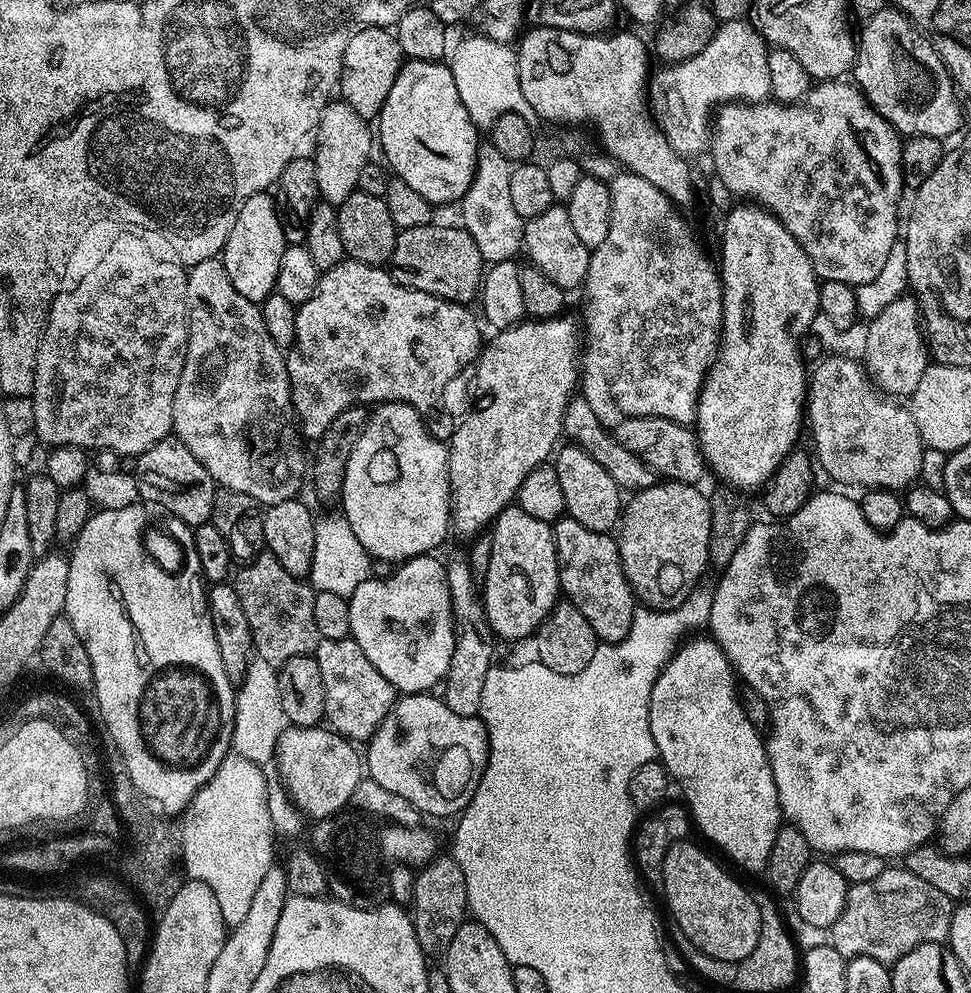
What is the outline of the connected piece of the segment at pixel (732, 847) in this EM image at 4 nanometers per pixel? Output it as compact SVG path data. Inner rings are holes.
M704 634L685 639L658 674L648 707L650 734L660 763L669 777L680 783L680 792L701 834L746 871L761 871L768 867L774 838L782 826L778 786L774 786L765 741L748 719L738 692L736 696L738 677L732 664L715 640L700 635Z

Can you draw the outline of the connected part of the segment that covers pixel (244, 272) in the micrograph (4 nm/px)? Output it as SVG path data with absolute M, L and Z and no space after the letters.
M267 191L254 194L240 204L238 218L234 218L234 226L230 226L230 234L224 243L222 259L226 274L230 274L230 283L234 290L242 294L242 298L250 298L250 302L261 305L265 299L277 291L276 279L278 268L285 250L280 208L277 201L268 197Z

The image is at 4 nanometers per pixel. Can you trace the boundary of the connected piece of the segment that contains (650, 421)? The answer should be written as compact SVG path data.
M639 416L638 418L626 418L621 424L615 425L614 435L626 450L636 455L641 462L652 469L657 477L663 478L665 481L678 480L681 484L699 485L704 472L706 476L706 465L704 456L700 453L697 433L687 424L679 424L673 420L658 418L657 416Z

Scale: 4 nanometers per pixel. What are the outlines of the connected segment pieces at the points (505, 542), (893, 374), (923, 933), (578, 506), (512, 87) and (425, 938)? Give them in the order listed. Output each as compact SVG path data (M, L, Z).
M518 506L504 508L496 515L496 519L491 525L494 554L490 554L488 573L482 581L482 599L488 624L499 639L500 636L504 640L524 640L527 636L529 639L558 603L561 591L558 578L558 558L552 530L553 525L531 517Z
M915 295L899 296L882 310L882 314L871 317L867 324L862 363L873 385L892 398L911 397L912 392L918 390L918 382L922 382L922 374L930 363L926 336L922 331L922 313Z
M888 866L882 874L878 874L878 878L874 878L874 882L862 882L849 887L846 906L838 922L831 926L830 943L838 950L838 954L846 958L865 956L891 966L918 946L947 941L953 907L953 901L946 894L934 890L930 882L922 882L922 878L910 874L903 866Z
M569 443L567 447L561 447L554 456L558 482L562 486L565 513L572 516L574 522L582 522L586 530L611 533L619 525L622 515L622 489L598 462L590 458L586 450L574 443Z
M471 34L456 49L451 49L450 69L458 95L466 106L466 112L480 130L491 129L502 114L522 114L530 121L537 119L534 107L526 102L519 85L517 53L508 49L503 39L491 40L486 36Z
M451 854L437 855L416 872L410 915L425 957L443 957L450 942L454 942L454 934L458 934L458 930L466 923L466 917L469 915L466 874L462 874L462 866L458 866L458 862Z

